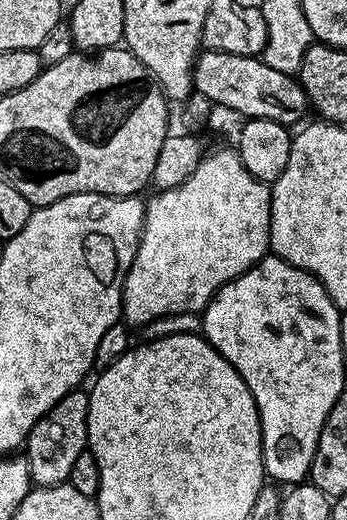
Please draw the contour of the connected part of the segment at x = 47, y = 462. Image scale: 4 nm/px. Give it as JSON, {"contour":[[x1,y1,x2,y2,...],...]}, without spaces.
{"contour":[[75,389,68,392,64,397,60,397,60,401,56,401,56,405,52,405,52,409,48,409,48,413,36,421,36,425,30,431,24,444,24,454,30,466,30,478,37,486,55,487,58,483,69,480,76,457,80,457,80,453,87,450,86,434,88,433,89,404,89,394,85,390]]}

